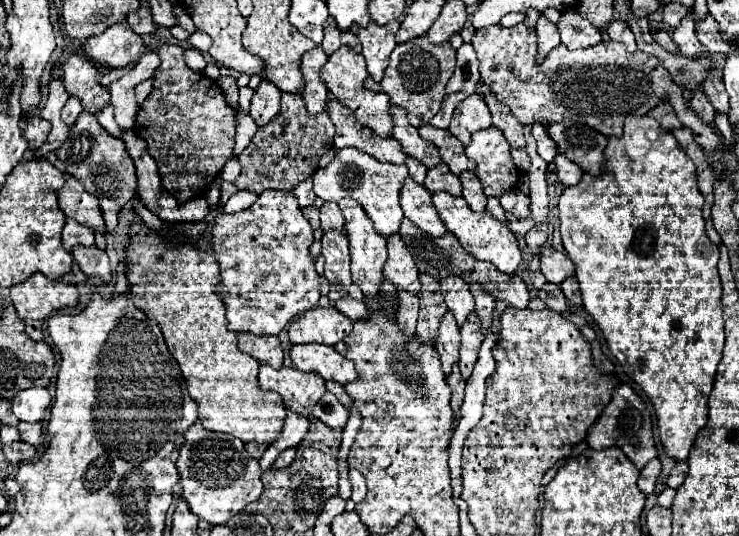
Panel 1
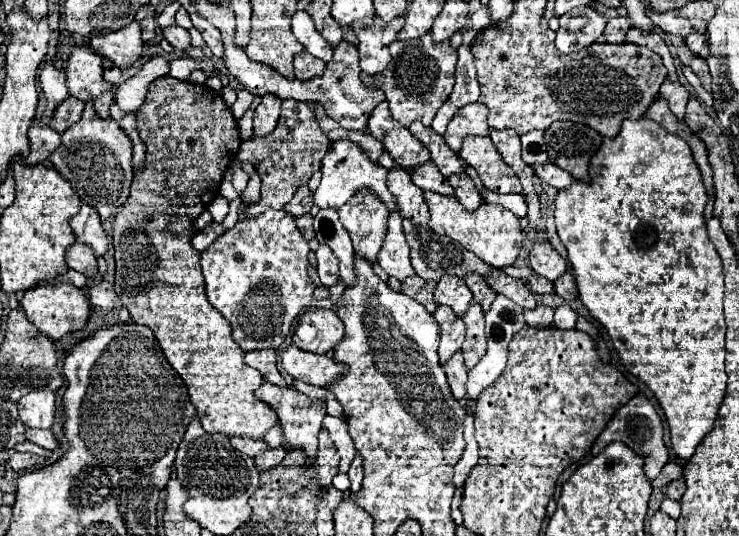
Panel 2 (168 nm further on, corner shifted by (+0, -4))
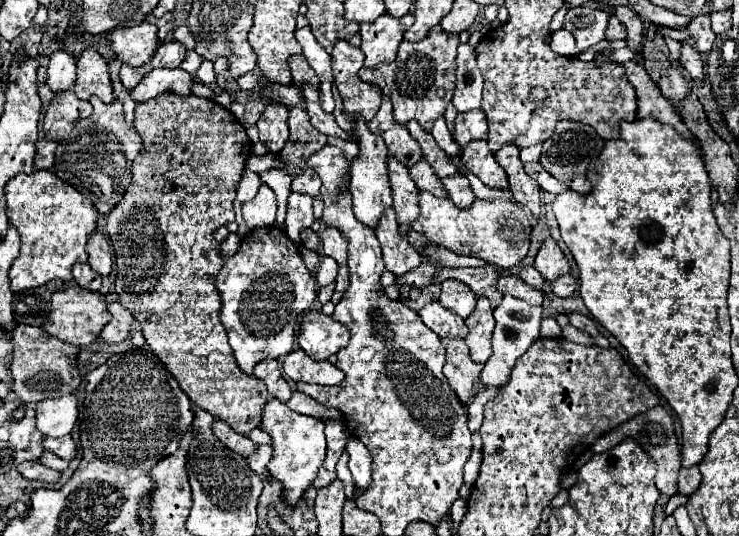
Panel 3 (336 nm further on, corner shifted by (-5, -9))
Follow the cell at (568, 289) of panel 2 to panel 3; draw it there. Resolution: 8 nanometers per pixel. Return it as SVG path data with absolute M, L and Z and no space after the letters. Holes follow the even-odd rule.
M564 274L564 276L556 278L550 286L552 286L552 292L560 298L568 298L576 292L576 280L570 274Z

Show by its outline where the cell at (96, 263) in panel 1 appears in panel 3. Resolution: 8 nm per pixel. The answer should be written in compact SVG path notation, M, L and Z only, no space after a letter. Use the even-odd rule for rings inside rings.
M112 300L108 302L108 312L110 312L110 322L102 328L100 332L100 338L108 344L114 344L114 342L120 342L122 338L128 336L130 328L132 328L132 314L128 310L122 308L122 304L118 300Z

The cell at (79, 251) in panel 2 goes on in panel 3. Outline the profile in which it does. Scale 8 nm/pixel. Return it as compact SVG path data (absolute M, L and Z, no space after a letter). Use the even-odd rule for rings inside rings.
M74 264L72 266L72 274L74 274L74 280L78 282L78 286L82 286L82 288L86 288L86 290L92 290L92 292L96 292L98 288L100 288L100 280L102 280L102 276L100 274L94 274L94 270L90 270L90 266L88 264Z

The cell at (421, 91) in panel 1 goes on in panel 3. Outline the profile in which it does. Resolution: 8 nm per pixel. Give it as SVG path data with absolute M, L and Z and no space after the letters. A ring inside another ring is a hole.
M434 26L428 36L420 42L400 42L396 60L392 64L376 66L376 68L362 68L360 78L364 82L376 84L394 104L394 120L406 124L416 120L426 132L432 130L434 120L442 116L452 100L454 82L456 82L456 48L458 36L446 34L440 26Z

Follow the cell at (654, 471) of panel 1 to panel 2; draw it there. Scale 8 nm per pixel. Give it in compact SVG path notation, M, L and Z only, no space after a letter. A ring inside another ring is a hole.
M675 459L675 461L669 461L669 463L663 467L661 475L659 475L657 481L653 481L651 485L653 485L653 489L661 489L661 487L669 485L671 481L679 479L681 475L683 475L683 461L681 461L681 459Z

